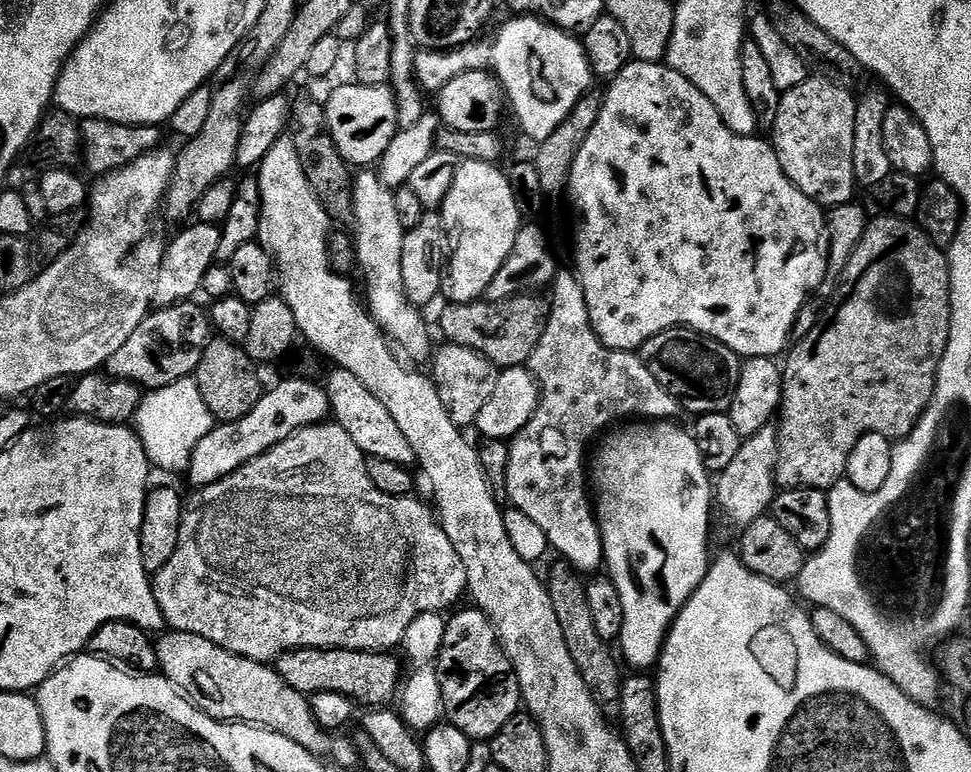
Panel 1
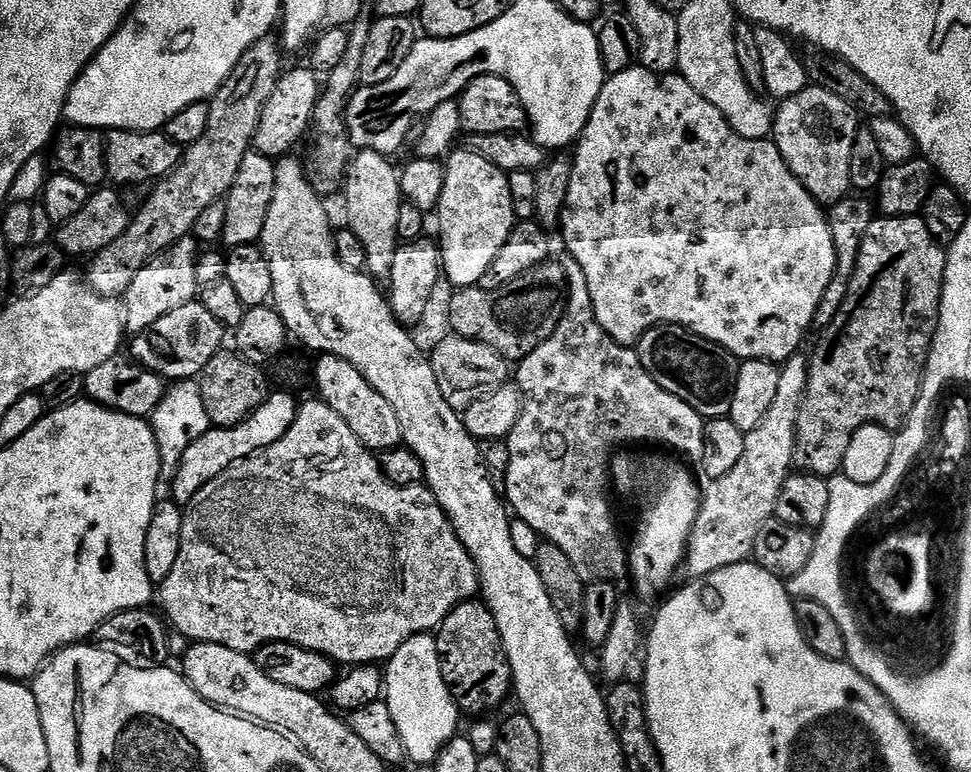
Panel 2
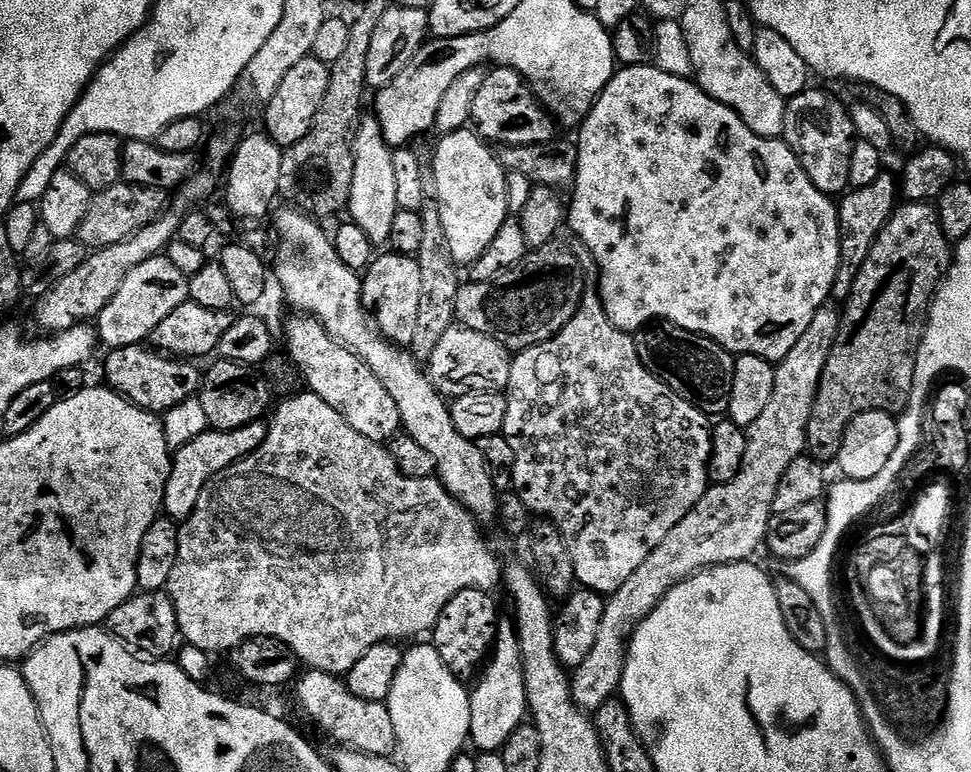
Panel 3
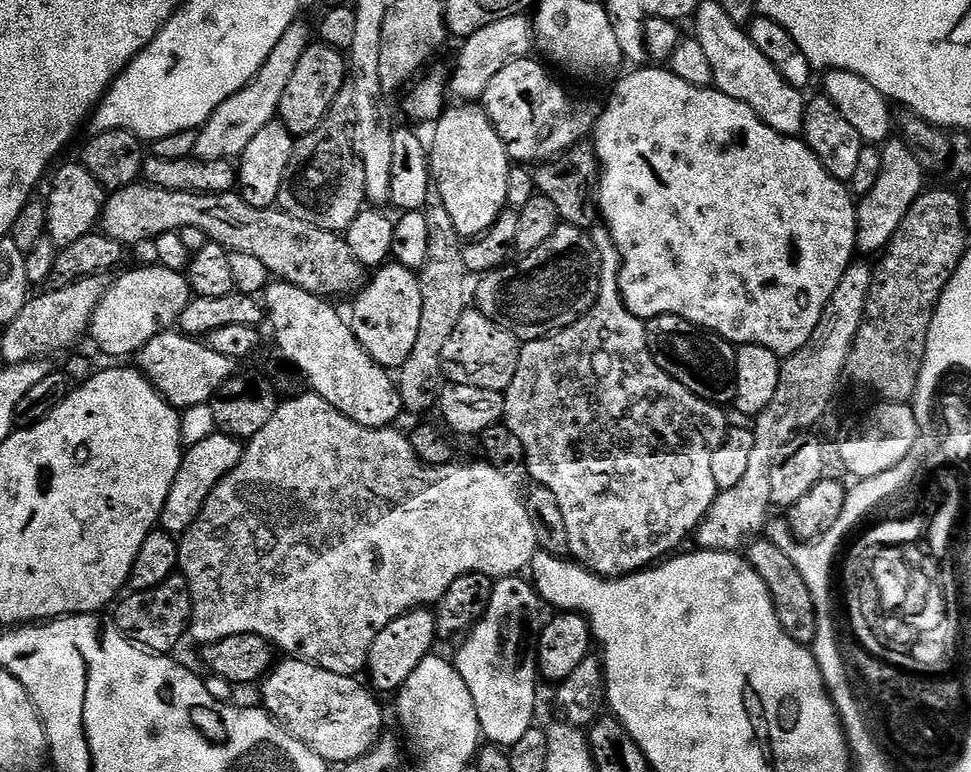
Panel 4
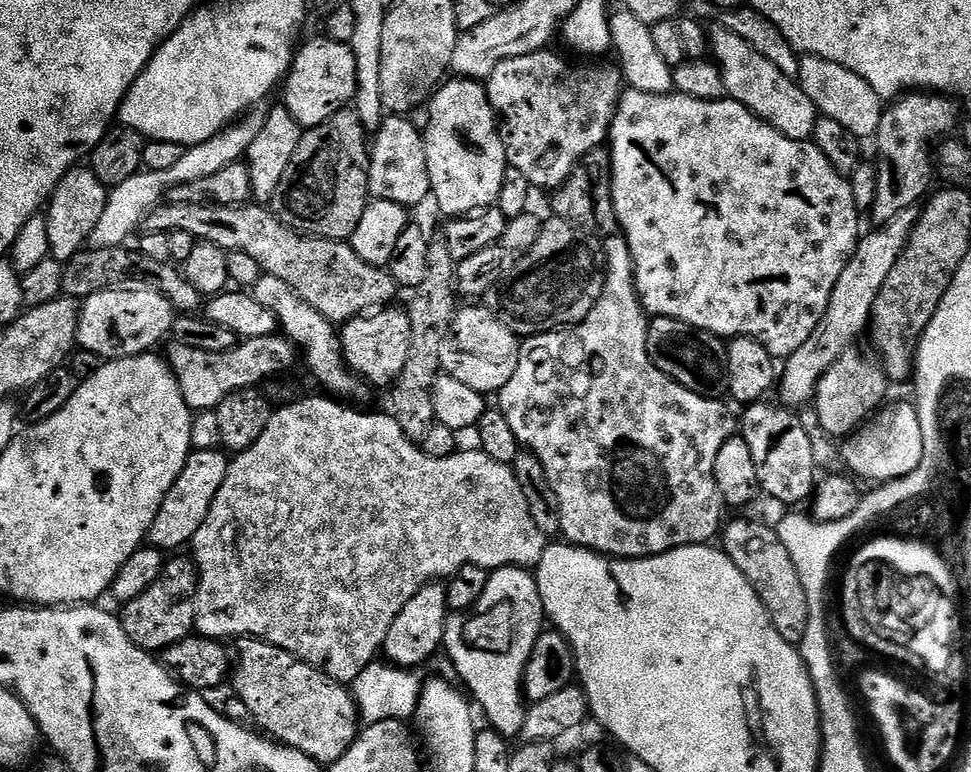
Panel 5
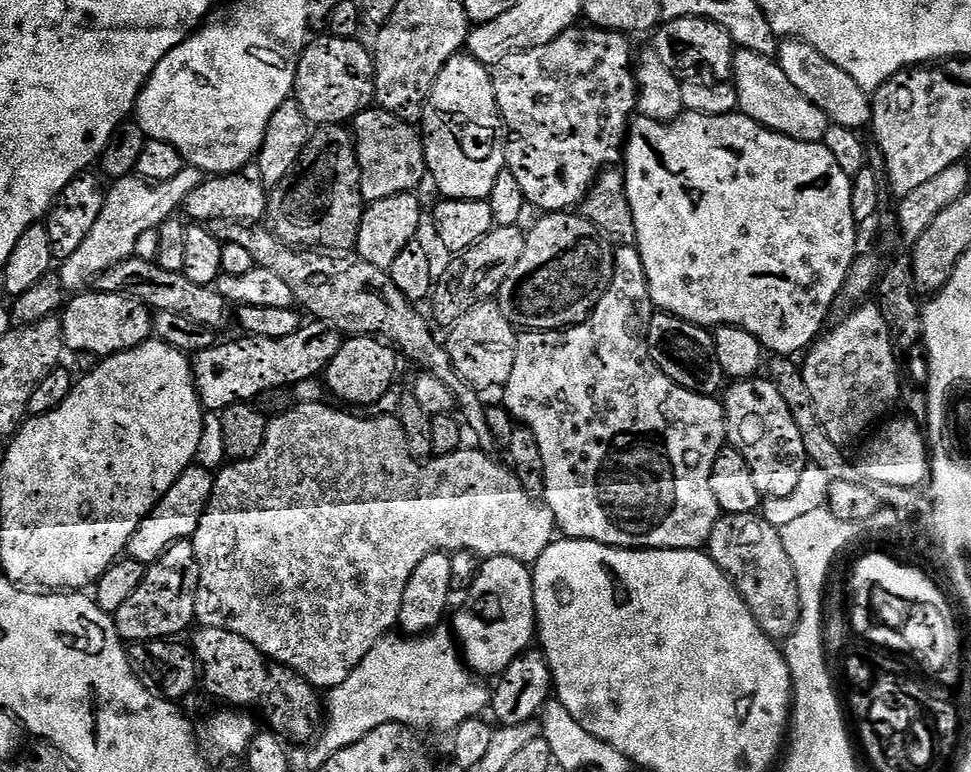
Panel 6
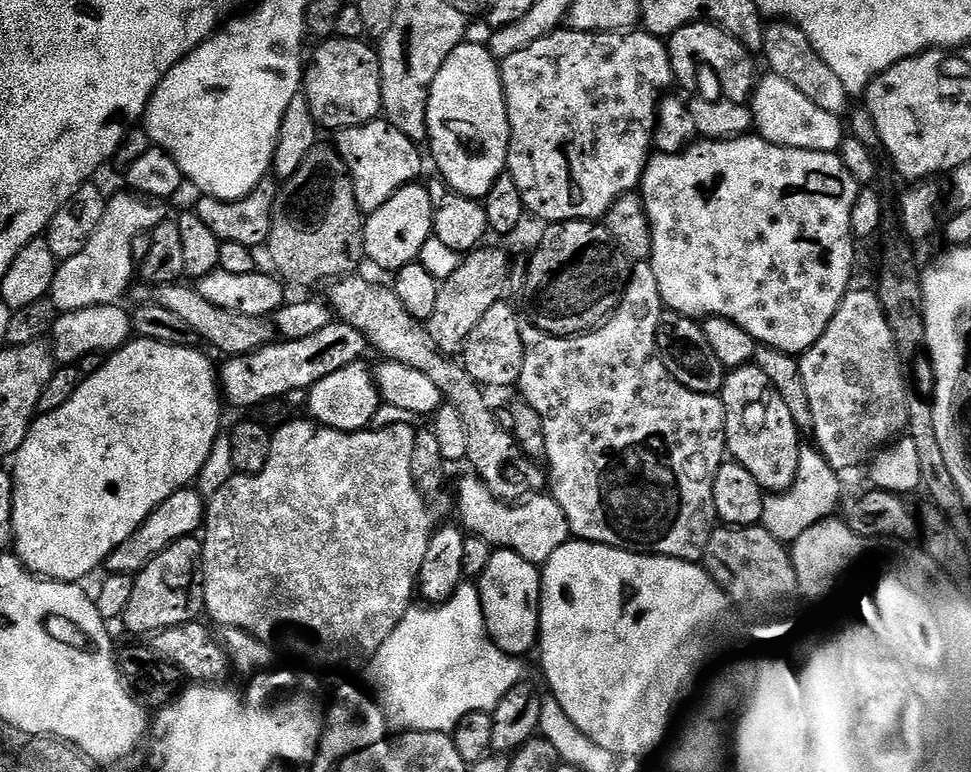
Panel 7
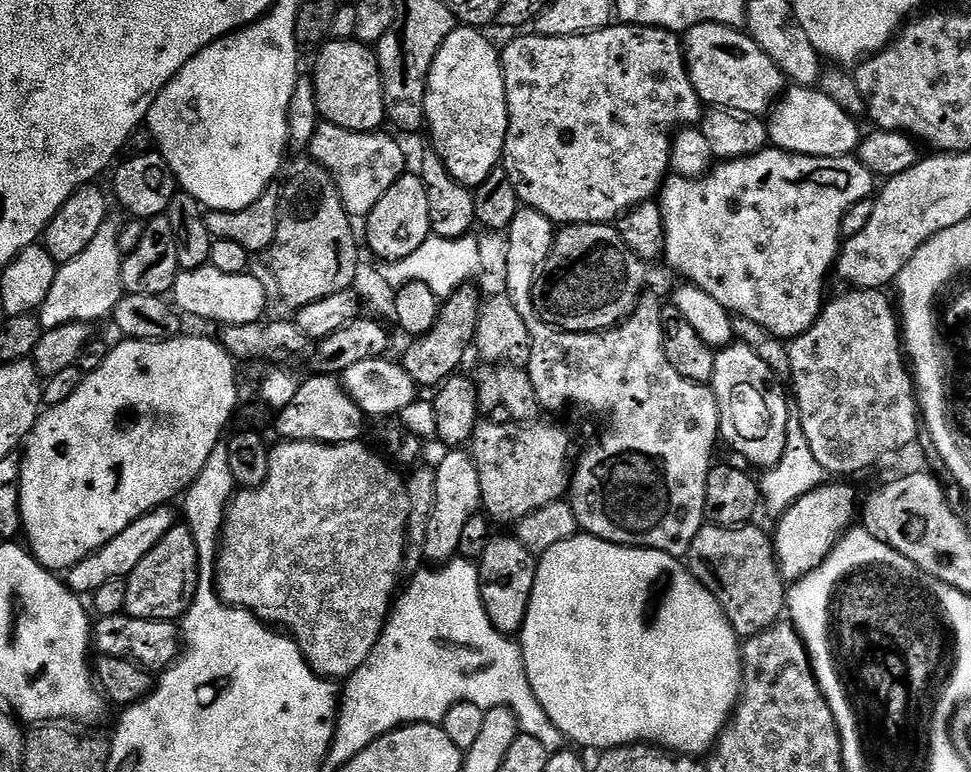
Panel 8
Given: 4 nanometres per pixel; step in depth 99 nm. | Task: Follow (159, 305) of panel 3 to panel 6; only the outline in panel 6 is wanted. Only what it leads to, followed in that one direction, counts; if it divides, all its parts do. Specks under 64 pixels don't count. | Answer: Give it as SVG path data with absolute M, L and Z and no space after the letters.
M85 290L65 303L59 317L64 347L69 353L89 352L107 358L136 348L154 332L154 316L146 305L118 292Z

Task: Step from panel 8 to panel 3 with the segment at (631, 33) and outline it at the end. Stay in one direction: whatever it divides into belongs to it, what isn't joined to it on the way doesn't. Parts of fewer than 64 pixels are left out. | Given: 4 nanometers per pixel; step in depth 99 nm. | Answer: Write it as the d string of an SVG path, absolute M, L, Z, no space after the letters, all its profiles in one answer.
M496 66L491 71L478 86L478 94L474 94L471 123L476 135L489 145L505 148L553 143L557 125L524 77L512 68Z

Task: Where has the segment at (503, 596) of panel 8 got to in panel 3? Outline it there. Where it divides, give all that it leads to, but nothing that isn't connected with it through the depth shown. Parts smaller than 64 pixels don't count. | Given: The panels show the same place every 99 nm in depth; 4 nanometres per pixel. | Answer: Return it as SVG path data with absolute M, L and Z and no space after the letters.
M501 623L497 627L496 642L492 646L490 659L479 680L478 686L473 687L469 697L471 702L469 741L472 746L477 747L479 753L501 751L505 742L525 723L528 716L524 654L520 649L520 638L511 623Z

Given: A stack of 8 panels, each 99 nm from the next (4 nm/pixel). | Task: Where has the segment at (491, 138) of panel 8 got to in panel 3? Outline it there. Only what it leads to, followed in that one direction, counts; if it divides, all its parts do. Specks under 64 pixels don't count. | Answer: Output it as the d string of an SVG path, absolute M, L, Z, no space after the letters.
M472 130L449 132L439 137L440 145L435 145L432 153L432 171L430 180L436 183L434 199L442 222L442 230L446 230L446 242L450 244L450 254L457 266L470 266L482 254L486 254L486 246L494 242L498 230L510 218L506 202L506 169L500 165L497 153Z

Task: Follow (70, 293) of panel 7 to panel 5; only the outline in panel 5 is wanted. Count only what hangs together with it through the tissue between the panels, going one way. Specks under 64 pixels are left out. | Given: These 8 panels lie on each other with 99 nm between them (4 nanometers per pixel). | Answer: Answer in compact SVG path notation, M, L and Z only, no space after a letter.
M252 110L239 117L235 122L221 130L217 136L210 138L205 144L194 144L185 147L182 159L170 170L141 170L135 176L126 178L126 182L118 182L118 186L110 189L106 210L102 210L102 219L94 226L94 234L90 234L88 244L93 248L118 248L129 243L128 236L137 235L136 227L143 225L148 215L165 203L171 188L179 189L185 184L193 184L202 178L210 178L210 174L218 174L218 170L226 170L226 166L241 163L245 159L250 142L258 138L258 130L262 130L265 113Z

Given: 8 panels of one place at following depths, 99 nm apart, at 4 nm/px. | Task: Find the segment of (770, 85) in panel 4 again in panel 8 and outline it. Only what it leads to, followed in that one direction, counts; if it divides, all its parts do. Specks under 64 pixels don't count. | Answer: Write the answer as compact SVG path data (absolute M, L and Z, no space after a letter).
M789 87L776 101L766 123L769 141L784 152L799 156L851 156L859 149L862 139L862 131L854 117L830 102L830 98L815 87Z

